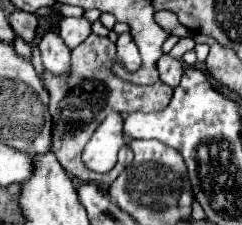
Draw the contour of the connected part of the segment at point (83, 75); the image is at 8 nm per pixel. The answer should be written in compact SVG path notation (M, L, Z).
M89 34L89 38L85 42L81 42L77 48L71 50L71 68L69 72L63 72L63 74L51 74L49 70L43 70L43 82L45 82L45 88L49 90L51 94L51 102L49 102L49 112L53 114L53 154L57 156L59 164L75 178L79 180L85 180L85 182L105 182L105 184L111 184L133 160L133 150L131 148L121 148L119 150L119 162L117 166L109 172L109 174L95 174L91 172L89 168L83 166L81 162L81 152L85 148L85 144L89 142L93 130L105 120L105 116L109 112L119 112L119 114L133 114L133 112L161 112L173 97L173 88L171 86L165 86L163 82L157 82L157 84L151 84L151 86L135 86L135 84L129 84L129 82L123 82L119 78L115 78L109 70L107 70L107 64L111 62L111 58L115 58L115 44L109 40L109 38L103 38L103 36L97 36L97 34Z

